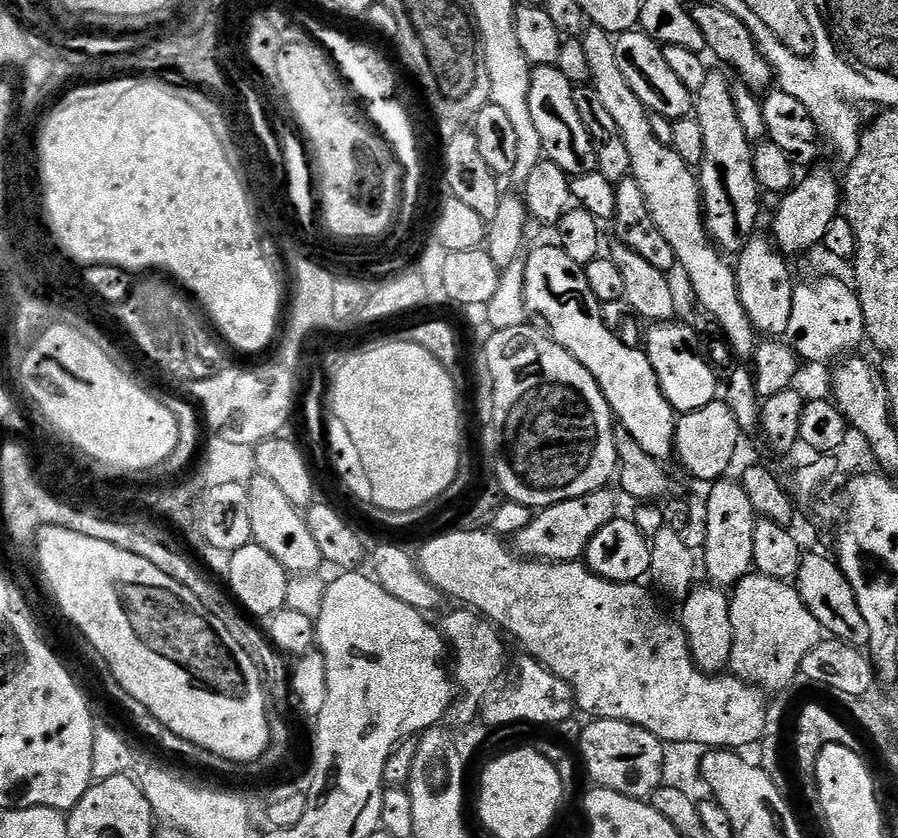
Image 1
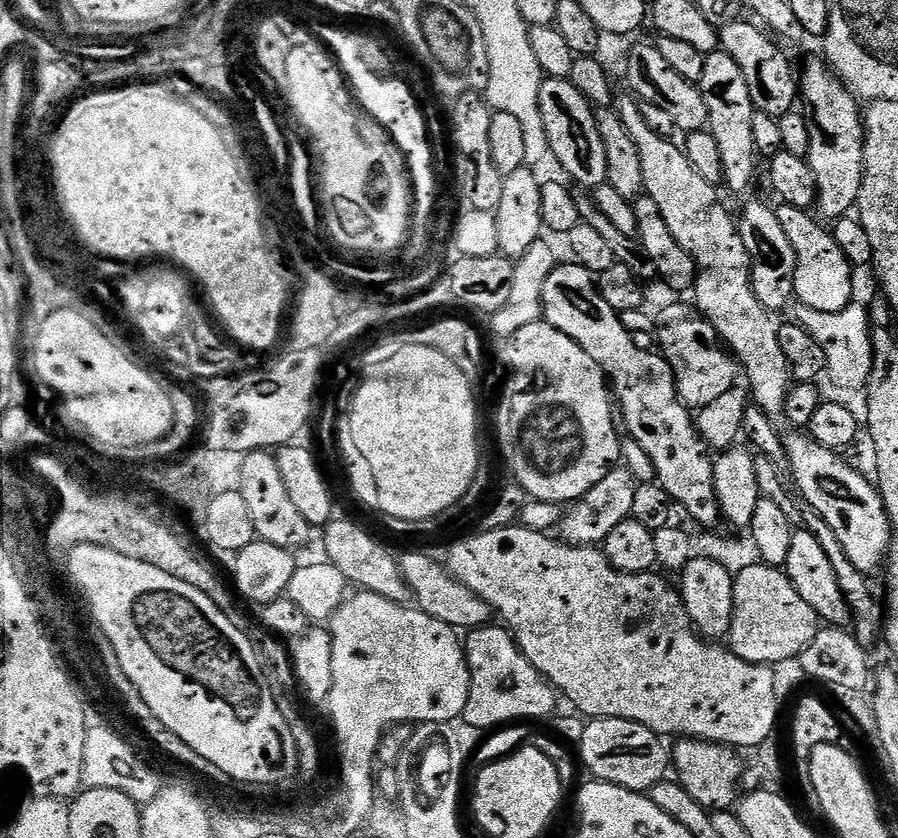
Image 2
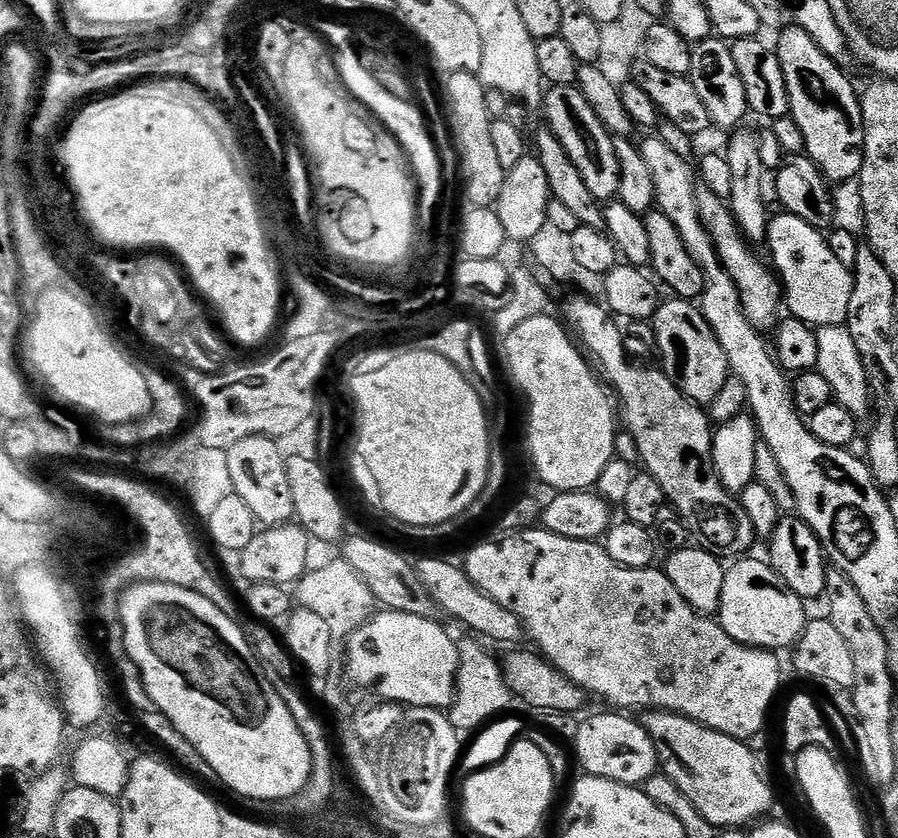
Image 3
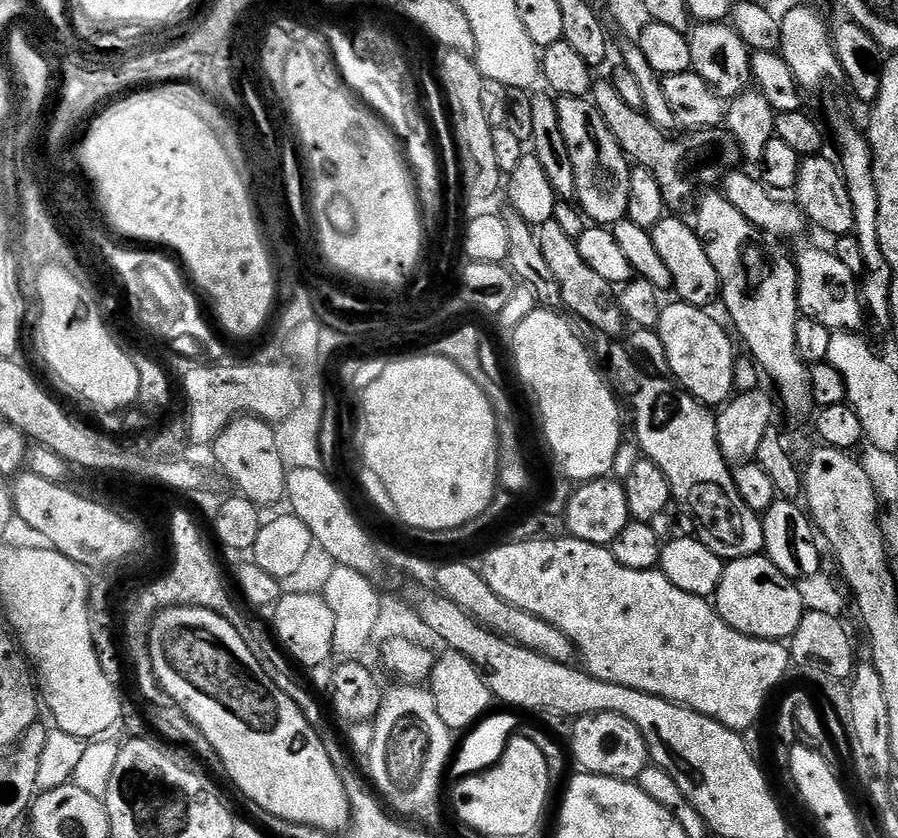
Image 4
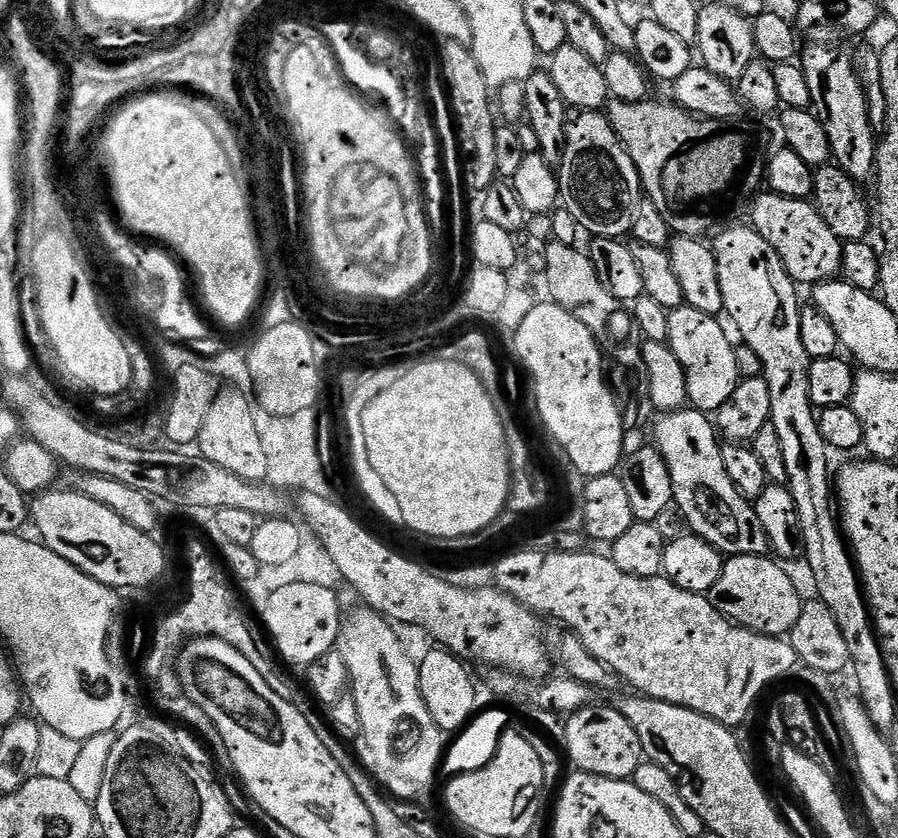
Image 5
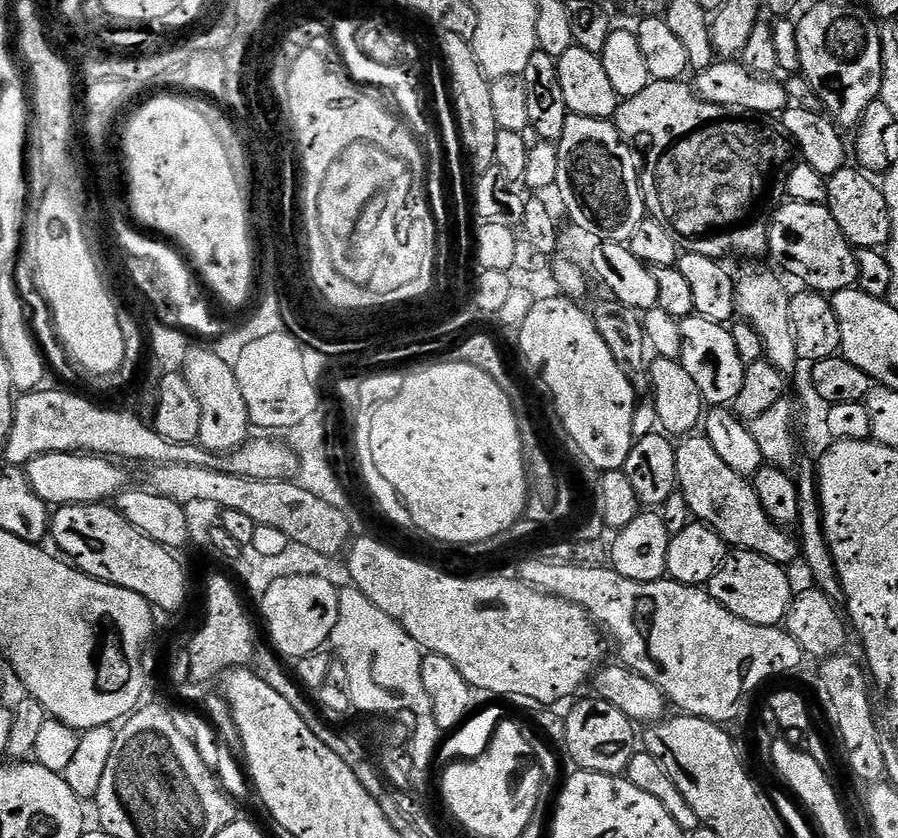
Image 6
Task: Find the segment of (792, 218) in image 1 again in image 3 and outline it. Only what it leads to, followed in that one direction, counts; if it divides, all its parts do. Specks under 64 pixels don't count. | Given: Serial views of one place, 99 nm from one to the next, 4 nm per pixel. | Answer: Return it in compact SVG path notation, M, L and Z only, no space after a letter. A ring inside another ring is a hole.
M794 22L779 29L777 36L780 37L774 40L774 47L778 62L782 62L782 74L786 78L792 121L798 126L798 130L802 130L804 152L833 185L840 184L843 180L855 181L864 161L864 119L858 88L856 92L851 78L844 73L847 71L826 54L822 54L822 50L818 50L818 42L814 42L814 38L810 38L810 34L806 34L806 30L802 30Z

